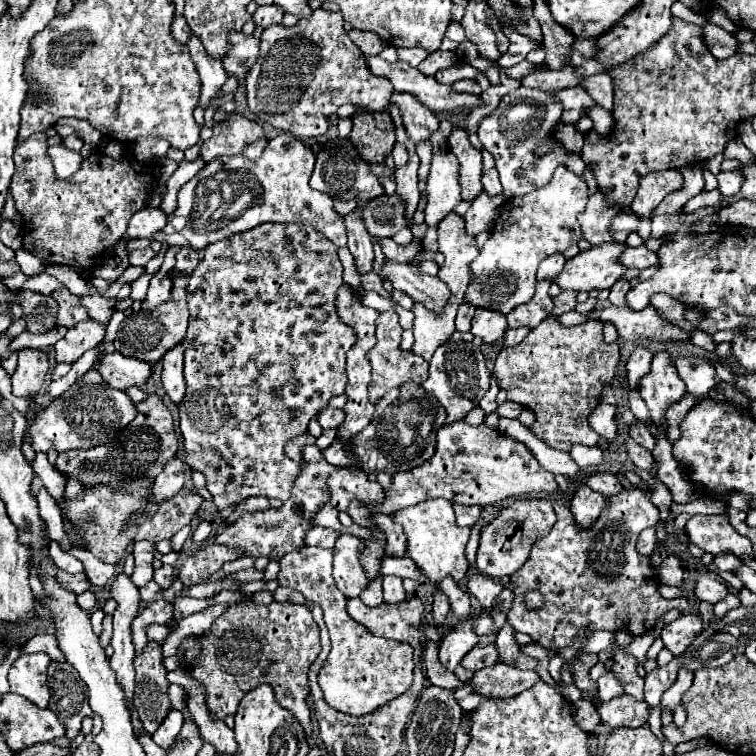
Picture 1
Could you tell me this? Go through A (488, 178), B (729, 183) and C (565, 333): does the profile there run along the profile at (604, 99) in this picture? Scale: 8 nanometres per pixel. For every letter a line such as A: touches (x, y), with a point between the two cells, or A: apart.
A: apart
B: apart
C: apart

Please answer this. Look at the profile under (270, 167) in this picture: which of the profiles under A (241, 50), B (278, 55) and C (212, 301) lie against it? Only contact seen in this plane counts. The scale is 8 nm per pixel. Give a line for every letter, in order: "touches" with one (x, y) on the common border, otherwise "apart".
A: apart
B: touches (293, 135)
C: touches (273, 223)

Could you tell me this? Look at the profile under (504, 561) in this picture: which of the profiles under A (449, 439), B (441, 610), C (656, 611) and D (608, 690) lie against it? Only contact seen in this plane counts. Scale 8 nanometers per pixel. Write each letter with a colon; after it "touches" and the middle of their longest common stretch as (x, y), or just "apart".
A: touches (542, 496)
B: apart
C: touches (538, 538)
D: apart

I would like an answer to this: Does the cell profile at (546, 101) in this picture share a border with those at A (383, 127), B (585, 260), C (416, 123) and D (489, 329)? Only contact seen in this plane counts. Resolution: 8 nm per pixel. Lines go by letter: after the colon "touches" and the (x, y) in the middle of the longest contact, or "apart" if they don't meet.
A: apart
B: apart
C: apart
D: apart

